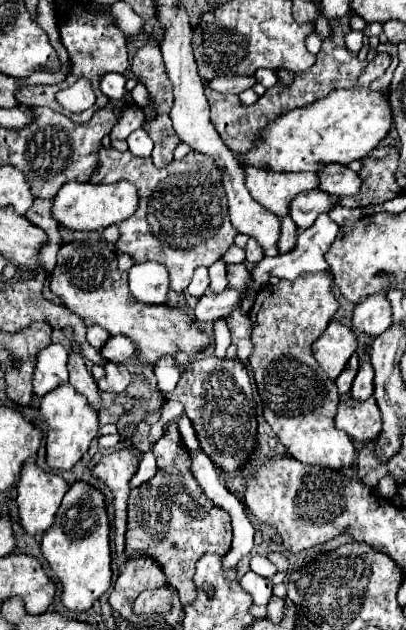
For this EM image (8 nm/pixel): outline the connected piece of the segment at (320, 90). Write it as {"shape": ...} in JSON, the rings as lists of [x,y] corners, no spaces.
{"shape":[[[334,35],[332,39],[326,39],[322,43],[320,53],[316,55],[316,63],[308,71],[296,73],[294,81],[290,85],[286,85],[286,87],[278,81],[274,87],[266,89],[266,93],[252,107],[246,107],[246,105],[242,105],[238,101],[232,101],[232,95],[216,93],[216,91],[206,87],[206,97],[208,97],[210,109],[212,109],[212,123],[214,123],[216,131],[220,133],[224,145],[230,151],[234,151],[238,155],[238,143],[244,145],[248,151],[252,151],[256,141],[258,141],[258,137],[260,137],[260,133],[264,131],[264,127],[270,125],[270,121],[278,119],[280,115],[284,115],[284,113],[288,113],[288,111],[292,111],[296,107],[304,107],[308,103],[314,103],[316,99],[326,97],[334,89],[354,87],[356,79],[362,73],[362,67],[364,67],[364,63],[360,63],[356,59],[356,53],[350,53],[346,49],[346,45],[344,45],[340,35]]]}

